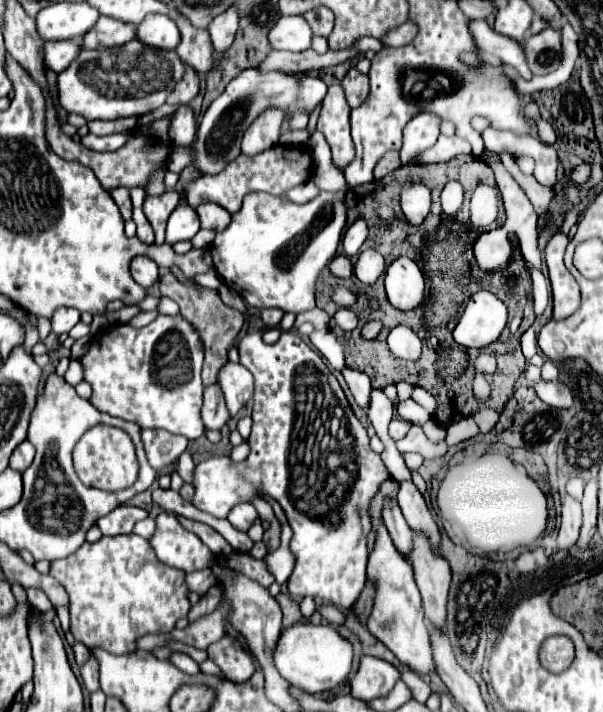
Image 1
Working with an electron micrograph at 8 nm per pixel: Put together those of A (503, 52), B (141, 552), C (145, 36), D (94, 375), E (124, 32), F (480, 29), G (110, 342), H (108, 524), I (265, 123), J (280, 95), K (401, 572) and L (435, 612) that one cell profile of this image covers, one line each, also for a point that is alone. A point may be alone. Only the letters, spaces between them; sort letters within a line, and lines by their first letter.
A F
B
C
D G
E
H
I
J
K
L

